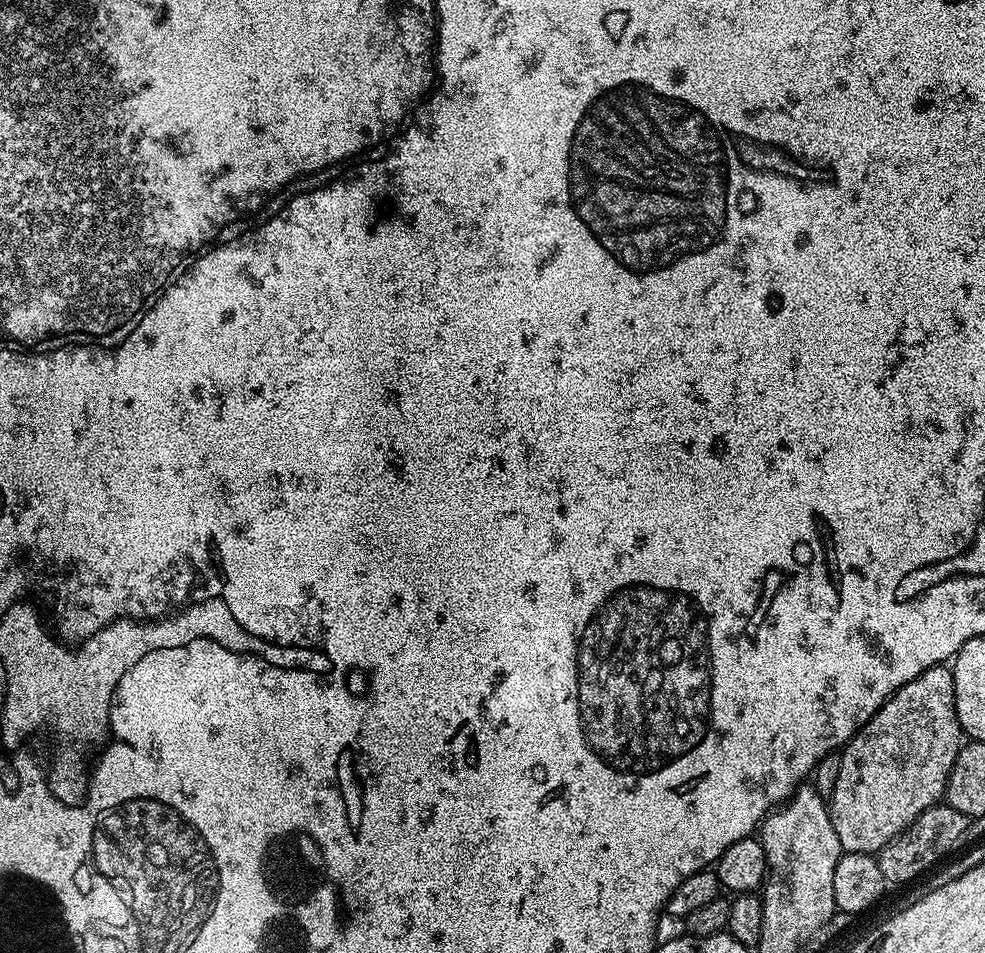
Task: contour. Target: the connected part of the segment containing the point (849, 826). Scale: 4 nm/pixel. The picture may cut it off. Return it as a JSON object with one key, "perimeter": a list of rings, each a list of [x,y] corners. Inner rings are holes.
{"perimeter":[[[935,664],[930,670],[918,674],[918,678],[914,678],[910,682],[903,684],[901,688],[868,719],[863,728],[844,745],[840,752],[842,766],[838,769],[838,782],[834,782],[834,790],[832,791],[830,799],[827,801],[827,805],[828,813],[834,826],[834,834],[838,834],[838,842],[840,843],[841,849],[843,849],[844,852],[879,853],[880,849],[886,846],[886,842],[890,842],[895,836],[906,831],[927,808],[932,808],[934,805],[941,803],[948,786],[948,775],[954,766],[954,762],[958,758],[961,747],[962,733],[960,723],[958,722],[958,714],[956,713],[952,670],[951,667],[945,666],[944,664]]]}

